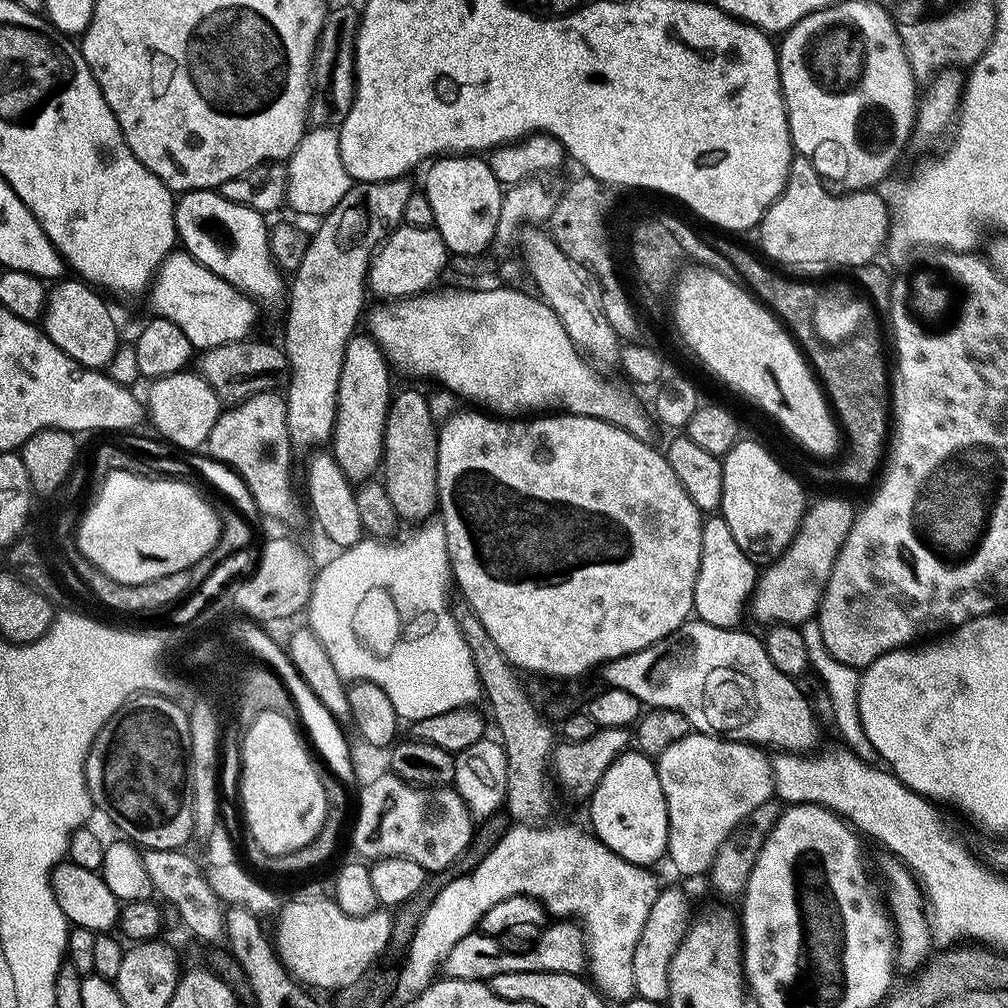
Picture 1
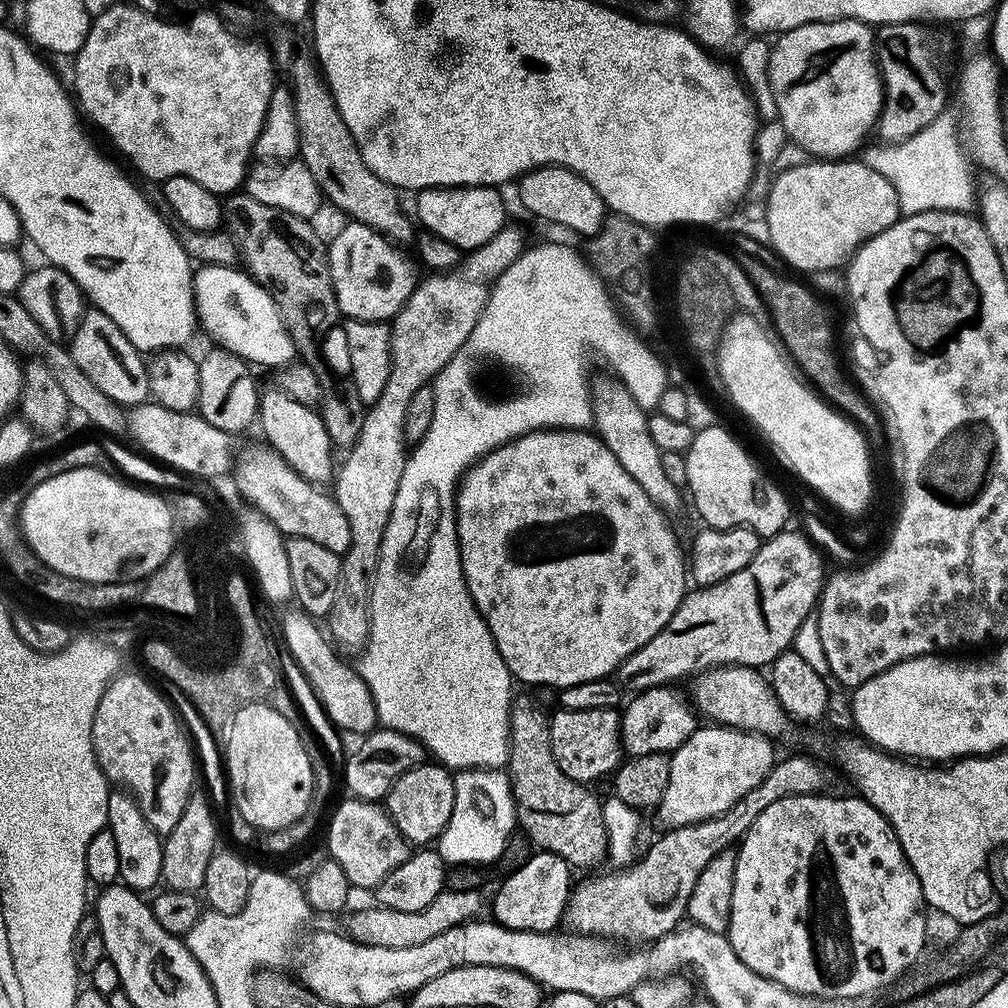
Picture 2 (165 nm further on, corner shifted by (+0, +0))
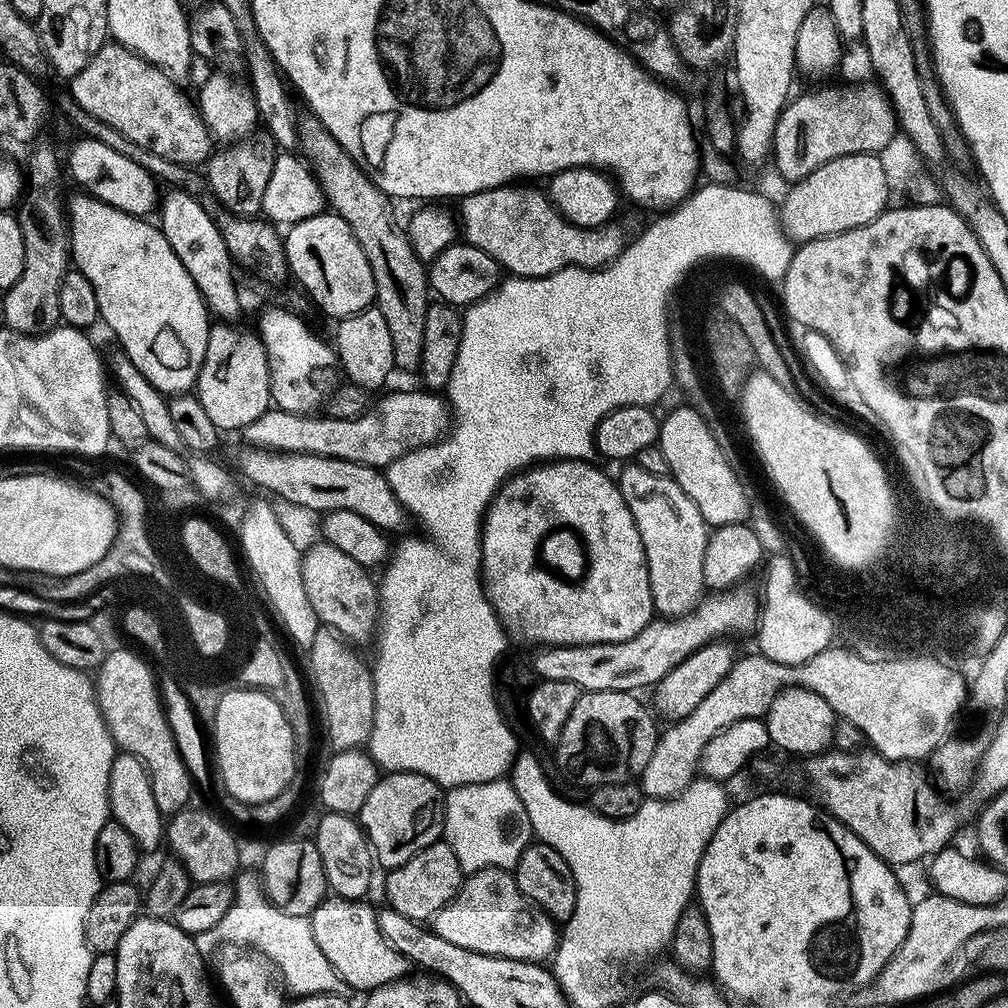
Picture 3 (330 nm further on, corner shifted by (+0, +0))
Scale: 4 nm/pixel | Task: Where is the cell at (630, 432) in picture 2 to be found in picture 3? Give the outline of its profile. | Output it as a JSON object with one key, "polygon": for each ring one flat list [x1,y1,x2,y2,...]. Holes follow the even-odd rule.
{"polygon":[[634,462,625,463,621,468,624,469,618,475,620,493,626,506,630,506,630,514,634,514,642,538,653,609,664,618,685,616,706,595,702,558,706,558,710,526,671,475,649,474]]}

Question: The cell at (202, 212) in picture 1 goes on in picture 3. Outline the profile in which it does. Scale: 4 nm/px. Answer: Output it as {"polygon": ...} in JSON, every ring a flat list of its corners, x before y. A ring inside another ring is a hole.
{"polygon":[[87,138,78,139,76,145,68,152,68,162,66,158,66,172,72,175,72,180,87,195,98,198,118,210,122,210,131,216,148,218,157,211,158,192,156,187,158,181,150,173,126,158,123,154,118,154,116,150,110,149,103,142]]}

